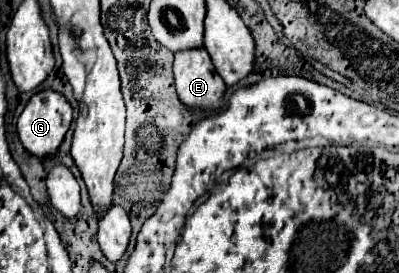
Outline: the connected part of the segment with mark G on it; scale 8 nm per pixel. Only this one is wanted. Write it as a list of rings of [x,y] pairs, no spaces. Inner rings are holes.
[[[46,89],[46,91],[36,93],[28,101],[26,109],[22,111],[22,115],[18,119],[18,137],[20,137],[24,149],[30,155],[40,157],[40,159],[54,157],[58,153],[58,147],[64,141],[66,131],[70,129],[70,123],[72,123],[72,107],[70,107],[70,103],[60,93]]]

